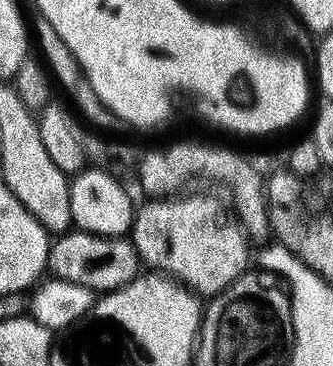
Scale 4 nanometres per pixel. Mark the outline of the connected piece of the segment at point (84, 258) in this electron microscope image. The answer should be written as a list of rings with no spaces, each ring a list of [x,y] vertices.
[[[71,231],[55,236],[50,243],[46,269],[51,278],[80,283],[95,295],[111,293],[139,276],[140,262],[133,241],[126,237],[101,237],[95,233]]]

